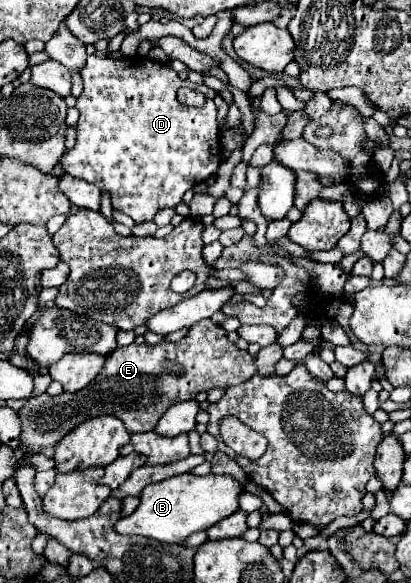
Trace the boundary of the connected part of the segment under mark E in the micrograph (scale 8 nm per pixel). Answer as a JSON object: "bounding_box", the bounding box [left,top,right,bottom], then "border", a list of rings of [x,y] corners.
{"bounding_box":[19,320,255,452],"border":[[[211,320],[197,322],[189,334],[177,342],[163,342],[157,346],[129,344],[117,348],[115,354],[107,356],[103,370],[79,394],[49,396],[41,394],[29,398],[19,410],[23,424],[21,446],[39,452],[43,446],[55,446],[69,430],[95,416],[117,416],[123,420],[131,434],[155,430],[159,418],[173,404],[193,400],[199,392],[211,388],[227,388],[249,380],[255,374],[253,356],[247,350],[239,350],[227,340],[221,326]]]}

